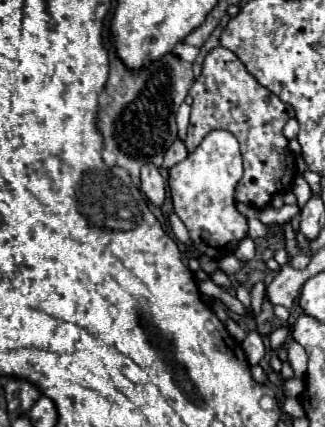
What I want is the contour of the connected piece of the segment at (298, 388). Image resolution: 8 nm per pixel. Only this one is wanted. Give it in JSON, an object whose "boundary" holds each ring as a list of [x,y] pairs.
{"boundary":[[[292,377],[284,383],[284,395],[286,397],[300,397],[304,393],[304,379]]]}

